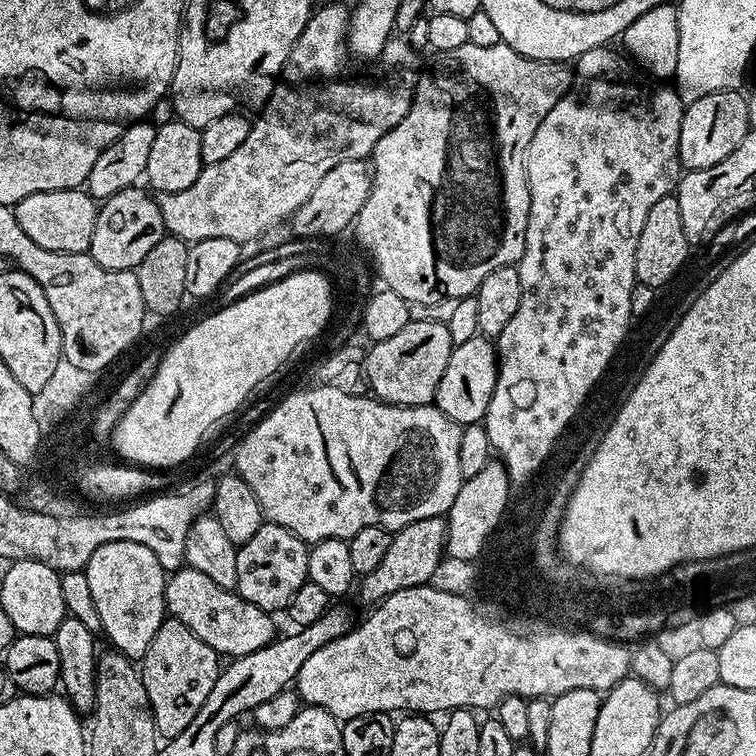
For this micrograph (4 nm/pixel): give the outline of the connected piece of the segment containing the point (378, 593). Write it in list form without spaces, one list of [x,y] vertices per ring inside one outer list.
[[[438,516],[410,522],[405,528],[399,529],[392,537],[386,558],[382,558],[378,567],[370,570],[370,574],[366,574],[359,581],[358,592],[360,588],[361,598],[368,603],[368,606],[375,606],[398,590],[429,583],[433,579],[431,576],[435,574],[436,567],[440,564],[440,556],[442,560],[445,555],[445,535],[445,521]]]

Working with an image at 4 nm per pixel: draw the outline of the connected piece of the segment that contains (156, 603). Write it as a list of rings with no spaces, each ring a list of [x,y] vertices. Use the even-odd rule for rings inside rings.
[[[129,540],[106,542],[106,546],[98,546],[98,550],[94,550],[87,568],[83,571],[90,582],[90,594],[94,594],[94,606],[98,610],[103,635],[108,635],[110,642],[108,644],[133,662],[143,661],[150,642],[154,642],[154,634],[158,634],[158,626],[162,626],[162,622],[166,619],[164,607],[166,573],[158,558],[154,558],[154,550]]]

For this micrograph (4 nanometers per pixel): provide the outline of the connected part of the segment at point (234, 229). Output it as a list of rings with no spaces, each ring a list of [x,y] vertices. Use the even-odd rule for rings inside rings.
[[[328,4],[325,8],[317,7],[306,22],[298,42],[294,42],[288,60],[284,64],[283,73],[276,81],[276,89],[270,93],[268,100],[259,109],[258,115],[260,117],[255,117],[252,120],[252,129],[250,134],[246,134],[246,142],[242,142],[242,146],[238,146],[238,150],[234,150],[234,154],[230,154],[230,158],[226,158],[222,162],[205,164],[198,174],[198,179],[194,181],[194,186],[186,186],[186,190],[178,190],[177,192],[166,192],[159,197],[162,222],[171,235],[177,236],[178,239],[185,242],[195,242],[206,238],[230,238],[241,246],[247,245],[247,240],[256,240],[259,236],[266,235],[271,228],[278,227],[283,220],[285,223],[291,218],[298,210],[298,206],[302,206],[302,202],[306,202],[306,198],[310,198],[310,194],[314,194],[314,190],[318,190],[318,182],[322,182],[322,178],[326,178],[326,174],[330,174],[330,170],[334,170],[334,166],[338,166],[338,162],[364,160],[371,157],[376,143],[394,126],[398,126],[398,122],[402,122],[409,106],[412,105],[413,89],[409,85],[407,88],[404,84],[363,84],[360,80],[343,80],[340,77],[340,71],[344,68],[344,56],[346,57],[348,17],[349,13],[343,12],[336,4]]]

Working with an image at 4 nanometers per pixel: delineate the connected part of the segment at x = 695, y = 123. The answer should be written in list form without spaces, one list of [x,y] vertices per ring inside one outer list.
[[[729,90],[727,92],[715,92],[706,94],[706,98],[698,98],[686,105],[682,114],[682,130],[678,134],[678,154],[681,165],[688,170],[702,170],[710,166],[718,166],[722,158],[734,154],[738,150],[738,142],[746,138],[750,131],[748,122],[748,96],[740,90]]]

